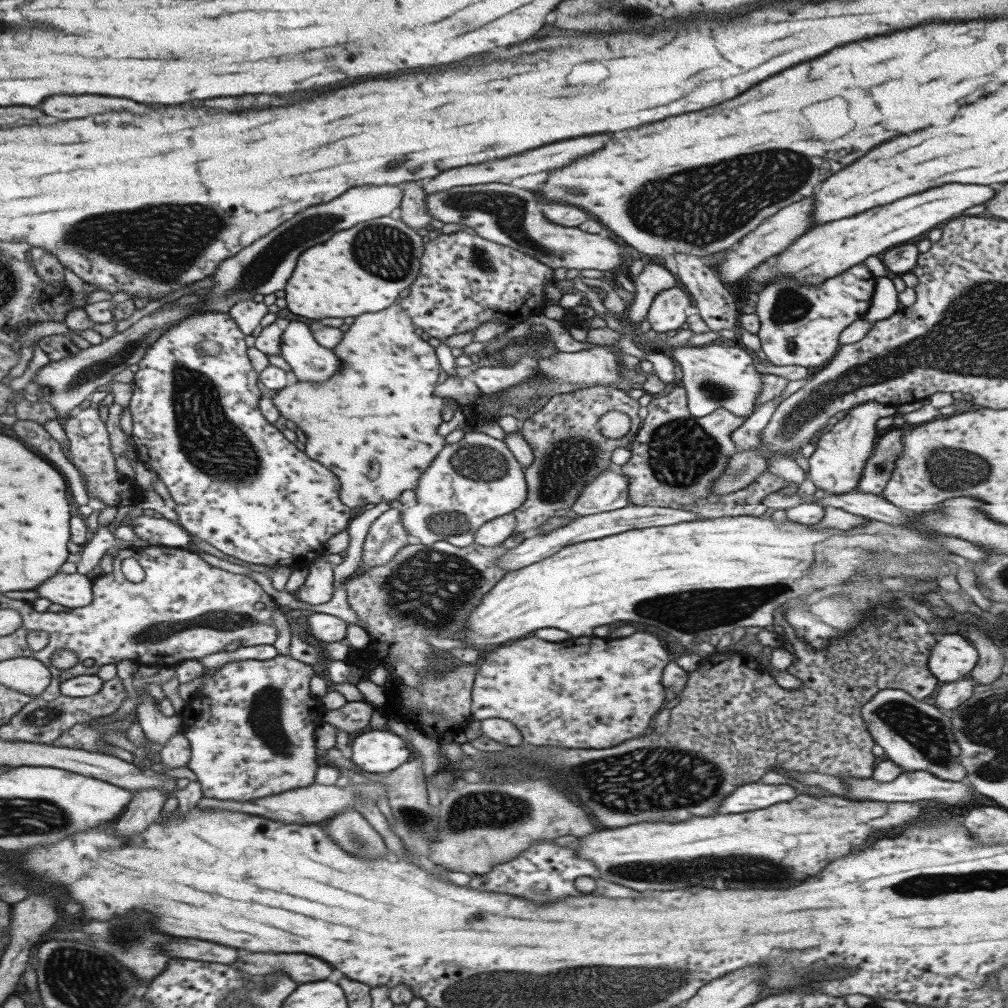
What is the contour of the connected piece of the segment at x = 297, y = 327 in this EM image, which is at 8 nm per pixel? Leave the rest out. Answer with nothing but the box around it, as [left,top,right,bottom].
[281,321,344,382]

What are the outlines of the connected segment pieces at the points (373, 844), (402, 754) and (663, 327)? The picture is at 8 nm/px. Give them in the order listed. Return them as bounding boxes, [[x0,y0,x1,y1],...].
[[323,808,388,858],[352,729,411,772],[647,284,693,334]]

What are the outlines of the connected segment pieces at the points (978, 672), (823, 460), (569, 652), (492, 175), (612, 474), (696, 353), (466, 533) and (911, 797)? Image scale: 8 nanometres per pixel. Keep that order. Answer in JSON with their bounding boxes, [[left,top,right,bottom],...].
[[968,626,1005,685],[808,402,898,496],[471,632,669,748],[421,134,612,194],[570,467,630,516],[664,345,765,419],[400,430,527,548],[838,770,976,806]]

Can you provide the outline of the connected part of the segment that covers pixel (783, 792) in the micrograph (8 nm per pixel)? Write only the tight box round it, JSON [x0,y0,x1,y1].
[718,783,796,814]

